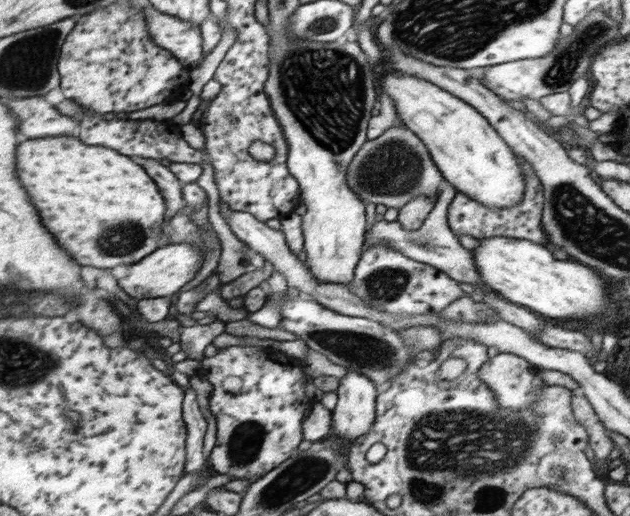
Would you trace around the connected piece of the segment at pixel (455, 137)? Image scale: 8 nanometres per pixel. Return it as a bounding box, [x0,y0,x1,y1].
[382,72,523,208]

